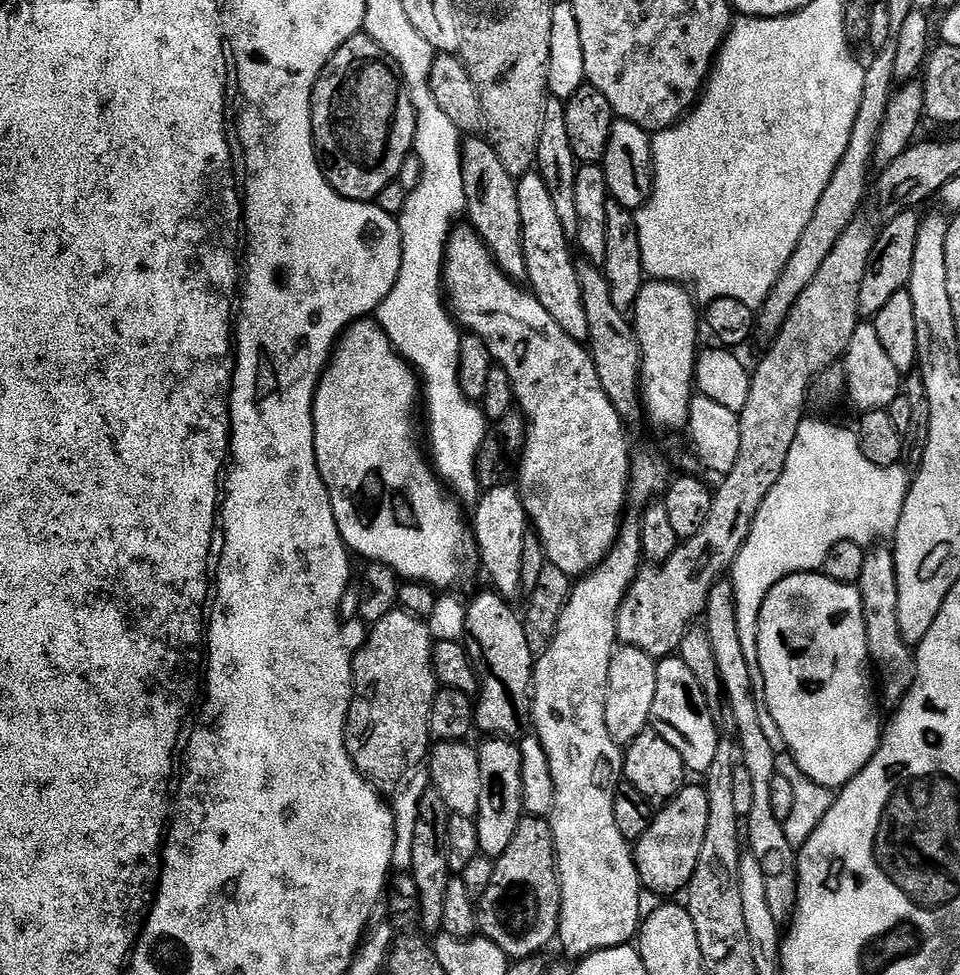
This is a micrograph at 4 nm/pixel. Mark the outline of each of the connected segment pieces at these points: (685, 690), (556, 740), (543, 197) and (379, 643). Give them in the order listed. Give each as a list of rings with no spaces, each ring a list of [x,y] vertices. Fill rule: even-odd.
[[[679,658],[661,659],[656,665],[656,677],[658,686],[654,686],[651,731],[662,734],[662,738],[666,738],[666,742],[670,742],[670,746],[682,754],[682,762],[689,773],[707,773],[710,762],[714,762],[714,754],[722,736],[716,733],[713,709],[704,696],[702,686],[698,686],[698,678],[690,674]]]
[[[625,519],[616,543],[603,561],[573,583],[568,605],[558,618],[556,636],[535,661],[532,674],[532,728],[542,742],[554,778],[554,806],[550,823],[556,847],[556,869],[560,872],[560,930],[558,944],[570,955],[583,958],[604,948],[629,943],[642,923],[640,892],[633,845],[622,838],[614,822],[614,794],[622,783],[624,753],[606,730],[606,694],[610,658],[618,647],[616,619],[628,587],[642,567],[642,534],[639,519]]]
[[[533,170],[519,177],[516,182],[518,190],[518,211],[522,213],[522,226],[524,227],[524,257],[526,258],[526,280],[530,285],[532,295],[546,306],[546,314],[570,334],[570,338],[581,342],[587,341],[590,334],[590,322],[586,322],[586,306],[582,302],[582,286],[578,282],[576,273],[577,261],[572,260],[573,245],[566,230],[562,230],[562,222],[558,219],[558,213],[554,211],[554,198],[550,198],[550,190],[546,190],[546,182],[542,182],[539,171]]]
[[[397,610],[371,625],[365,644],[352,658],[354,687],[344,744],[362,778],[381,793],[395,793],[409,773],[419,769],[430,755],[430,710],[438,691],[432,665],[433,643],[421,617]]]

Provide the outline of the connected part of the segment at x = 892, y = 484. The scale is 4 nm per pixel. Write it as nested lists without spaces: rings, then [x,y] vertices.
[[[805,418],[798,426],[782,478],[766,494],[766,502],[762,502],[754,518],[750,538],[746,538],[730,569],[736,595],[738,638],[742,638],[742,651],[750,666],[750,683],[754,686],[754,702],[758,702],[760,716],[768,714],[766,682],[762,682],[762,666],[758,666],[758,618],[766,594],[782,578],[823,569],[826,554],[838,542],[849,540],[872,546],[887,541],[884,540],[887,536],[895,537],[910,483],[910,472],[904,467],[903,463],[889,468],[874,466],[862,454],[860,437],[853,429],[851,432],[812,418]]]

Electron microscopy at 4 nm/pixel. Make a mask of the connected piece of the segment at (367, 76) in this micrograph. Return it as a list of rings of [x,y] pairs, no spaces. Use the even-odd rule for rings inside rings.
[[[363,30],[357,32],[355,36],[351,36],[332,55],[330,62],[316,80],[315,86],[312,87],[312,143],[315,144],[319,159],[322,161],[324,176],[328,180],[328,185],[342,198],[372,202],[375,201],[378,194],[382,194],[382,190],[386,190],[386,186],[390,186],[390,182],[400,179],[402,162],[406,162],[406,158],[413,155],[416,143],[416,111],[406,103],[405,92],[404,75],[396,59],[390,54],[386,54],[386,50],[382,46],[378,46],[378,42],[374,42],[374,38],[370,38]]]

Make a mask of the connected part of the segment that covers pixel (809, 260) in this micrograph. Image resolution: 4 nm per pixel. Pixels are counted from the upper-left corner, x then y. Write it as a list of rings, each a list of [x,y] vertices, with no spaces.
[[[895,47],[879,49],[872,61],[867,61],[864,69],[864,86],[862,88],[862,106],[858,108],[858,118],[854,120],[854,130],[850,136],[850,142],[846,148],[846,154],[842,156],[826,190],[822,192],[822,198],[818,198],[818,206],[814,206],[814,214],[810,214],[810,222],[806,222],[806,230],[802,230],[802,238],[798,238],[798,246],[794,254],[786,262],[782,274],[774,282],[770,294],[764,299],[764,303],[758,309],[756,327],[759,335],[775,338],[780,333],[780,327],[786,322],[786,318],[792,312],[792,308],[798,302],[802,290],[814,282],[814,274],[822,262],[826,262],[830,250],[846,234],[846,226],[850,226],[861,215],[860,207],[864,204],[864,195],[870,192],[870,180],[868,184],[868,171],[873,171],[874,157],[878,134],[884,125],[886,118],[886,106],[890,102],[897,83],[894,78],[894,54]]]

